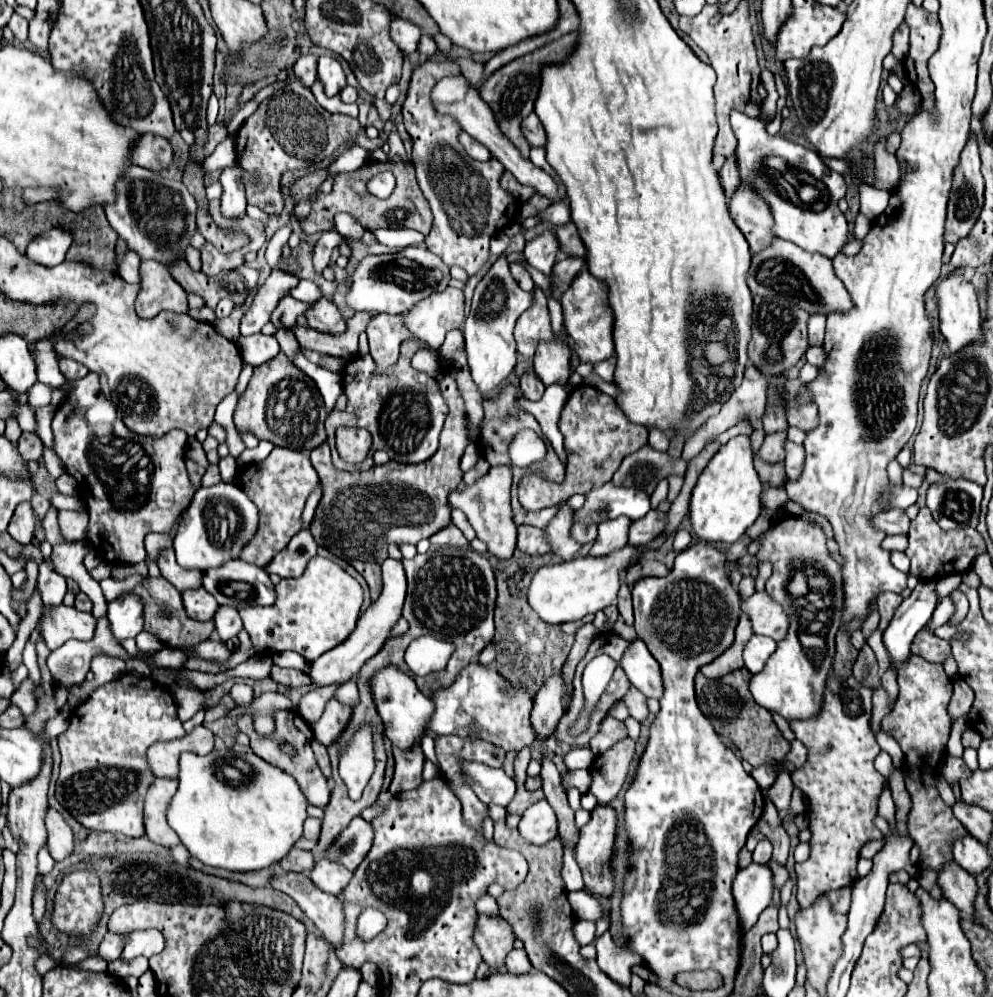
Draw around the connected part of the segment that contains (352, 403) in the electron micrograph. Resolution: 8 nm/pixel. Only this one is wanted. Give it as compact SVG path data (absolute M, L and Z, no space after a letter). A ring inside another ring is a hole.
M408 338L402 346L402 356L394 374L389 374L389 370L385 373L374 372L370 354L354 356L342 370L342 384L348 404L346 410L340 412L340 424L366 428L374 438L366 462L358 466L362 470L370 470L374 466L372 456L376 450L384 450L390 460L398 460L404 464L424 462L438 450L438 436L444 426L448 406L436 378L412 368L410 364L412 356L420 348L424 348L422 342Z

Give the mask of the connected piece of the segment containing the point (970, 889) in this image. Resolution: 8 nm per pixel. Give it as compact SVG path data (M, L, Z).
M954 860L938 870L938 886L942 894L954 902L954 906L966 914L974 914L974 896L976 896L976 880L972 874L966 874L962 866Z

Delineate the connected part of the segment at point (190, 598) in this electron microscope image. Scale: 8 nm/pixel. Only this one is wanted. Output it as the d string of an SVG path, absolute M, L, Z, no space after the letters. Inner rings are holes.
M202 586L198 590L186 590L182 594L182 602L186 608L186 614L194 620L212 620L214 612L218 610L218 602L216 598L206 592Z

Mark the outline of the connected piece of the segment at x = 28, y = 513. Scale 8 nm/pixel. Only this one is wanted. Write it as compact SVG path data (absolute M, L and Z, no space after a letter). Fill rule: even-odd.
M20 502L16 506L16 510L14 510L12 520L10 520L8 534L14 540L18 540L20 544L30 544L32 532L34 532L34 524L36 524L36 518L34 518L32 502Z

